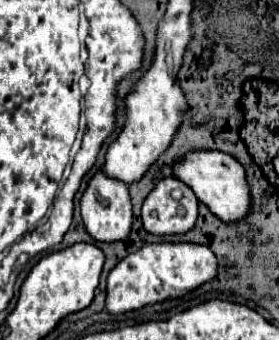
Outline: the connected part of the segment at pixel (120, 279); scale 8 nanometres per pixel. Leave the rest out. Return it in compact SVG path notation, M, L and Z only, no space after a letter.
M152 242L122 258L108 274L106 308L112 314L128 312L166 298L182 298L216 276L218 260L208 246L192 242Z

